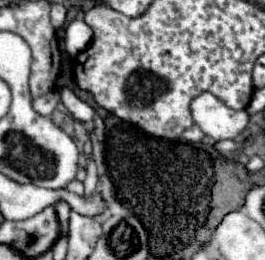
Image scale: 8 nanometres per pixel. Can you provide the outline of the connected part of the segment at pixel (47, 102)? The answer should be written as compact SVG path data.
M51 91L51 93L45 93L45 95L37 97L37 99L33 99L33 109L39 115L45 115L47 117L47 115L51 115L55 111L57 103L59 103L59 93L57 91Z

